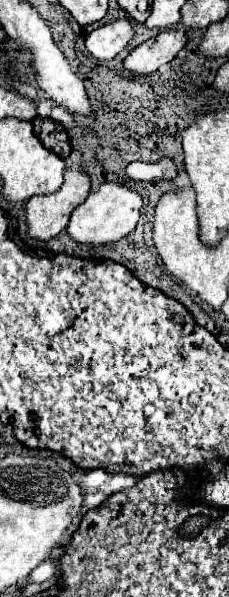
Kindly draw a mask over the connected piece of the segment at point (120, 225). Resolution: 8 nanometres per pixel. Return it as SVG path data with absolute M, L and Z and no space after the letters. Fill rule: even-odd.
M103 183L97 191L93 191L85 203L81 203L69 217L67 233L75 243L81 245L107 245L123 239L129 235L137 221L139 221L139 211L141 211L141 197L127 189L125 185L119 183Z

